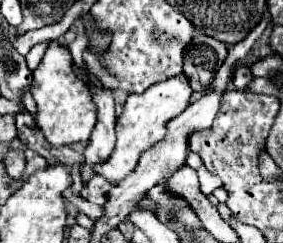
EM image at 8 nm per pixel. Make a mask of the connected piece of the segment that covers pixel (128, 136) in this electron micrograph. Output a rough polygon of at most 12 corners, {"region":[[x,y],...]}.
{"region":[[187,75],[129,95],[95,173],[125,179],[191,103]]}

